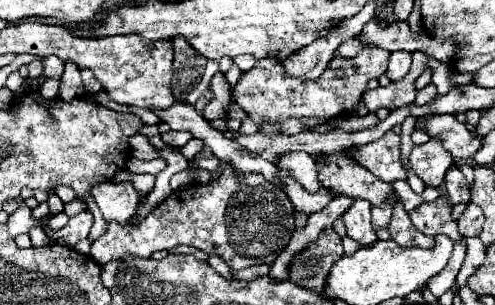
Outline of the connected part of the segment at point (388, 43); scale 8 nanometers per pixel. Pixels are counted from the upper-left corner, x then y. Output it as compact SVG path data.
M372 18L362 32L358 34L360 42L368 48L382 48L386 52L394 50L406 50L406 52L424 52L428 56L434 56L442 62L452 62L452 56L456 52L454 42L438 42L436 38L428 38L424 32L412 32L408 24L396 22L392 26L380 26L376 18Z

